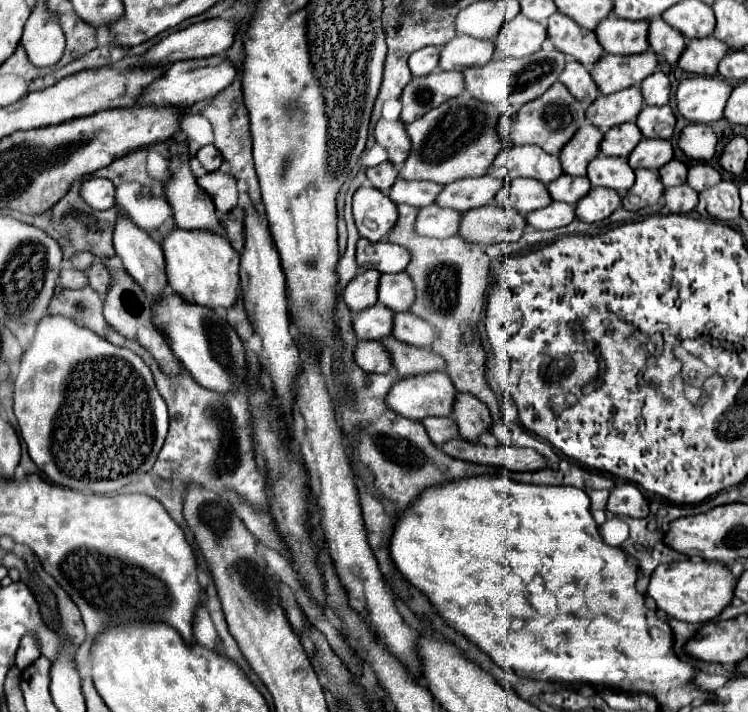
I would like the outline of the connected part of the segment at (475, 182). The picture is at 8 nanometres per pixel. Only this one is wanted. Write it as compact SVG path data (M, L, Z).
M488 175L474 177L474 179L460 179L460 181L446 185L434 203L438 207L446 207L446 209L464 213L464 211L484 207L490 201L494 201L502 183L504 181L488 177Z

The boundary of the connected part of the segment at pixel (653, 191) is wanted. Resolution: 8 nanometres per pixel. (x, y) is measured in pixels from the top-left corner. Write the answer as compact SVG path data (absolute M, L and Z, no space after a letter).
M636 169L634 187L622 197L622 207L628 211L638 211L642 207L652 207L660 201L664 193L664 185L660 185L660 177L652 169Z

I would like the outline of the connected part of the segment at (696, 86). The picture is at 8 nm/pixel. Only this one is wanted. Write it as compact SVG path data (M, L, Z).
M690 77L678 85L678 113L690 123L712 123L722 119L724 105L732 93L728 81L714 77Z

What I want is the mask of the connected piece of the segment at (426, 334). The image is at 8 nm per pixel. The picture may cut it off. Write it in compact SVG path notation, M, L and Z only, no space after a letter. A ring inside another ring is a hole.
M394 313L394 327L392 335L408 345L416 347L430 347L436 339L436 331L426 321L420 321L420 317L414 317L412 313Z

